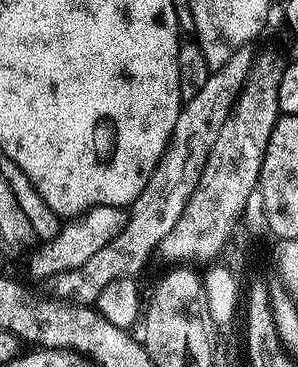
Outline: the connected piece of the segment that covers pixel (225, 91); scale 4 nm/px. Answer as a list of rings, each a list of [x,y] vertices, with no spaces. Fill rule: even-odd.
[[[248,45],[233,52],[231,58],[223,66],[214,69],[206,85],[195,98],[186,101],[175,122],[175,130],[169,136],[164,150],[147,185],[140,191],[139,198],[133,200],[129,208],[130,217],[119,236],[109,241],[103,248],[95,252],[85,264],[57,274],[50,279],[49,285],[55,290],[58,301],[67,302],[71,299],[79,306],[91,306],[97,301],[103,288],[121,276],[136,277],[148,262],[152,252],[160,247],[163,238],[171,232],[175,222],[179,220],[190,197],[198,185],[199,174],[206,165],[211,147],[223,128],[224,122],[237,102],[238,94],[245,84],[246,78],[253,67],[254,52]]]

